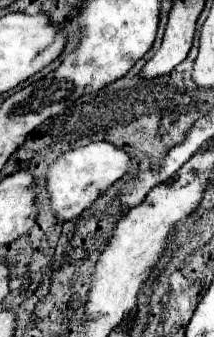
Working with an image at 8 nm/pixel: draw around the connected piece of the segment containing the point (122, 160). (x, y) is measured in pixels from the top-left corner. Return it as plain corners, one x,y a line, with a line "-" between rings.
96,141
86,147
72,149
58,157
48,169
48,193
52,197
52,209
60,221
76,219
86,211
102,193
106,193
120,177
128,173
132,165
130,155
108,141

